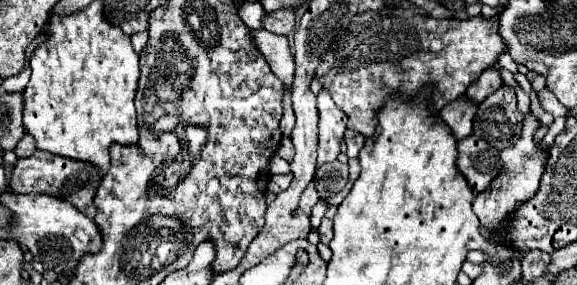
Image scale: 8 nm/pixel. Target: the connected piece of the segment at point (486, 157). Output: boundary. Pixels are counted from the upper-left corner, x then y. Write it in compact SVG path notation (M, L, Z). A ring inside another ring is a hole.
M470 135L458 141L458 171L466 177L474 193L482 193L490 187L490 181L502 173L502 159L498 151L486 141Z

